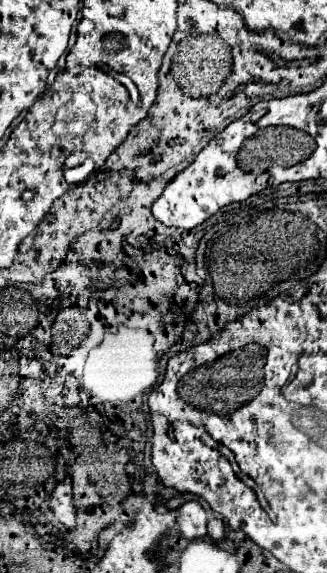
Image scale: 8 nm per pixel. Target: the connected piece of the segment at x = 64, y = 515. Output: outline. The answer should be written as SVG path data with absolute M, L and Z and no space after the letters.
M64 477L52 489L48 497L48 507L56 515L56 519L68 529L76 529L76 505L72 501L72 479Z

